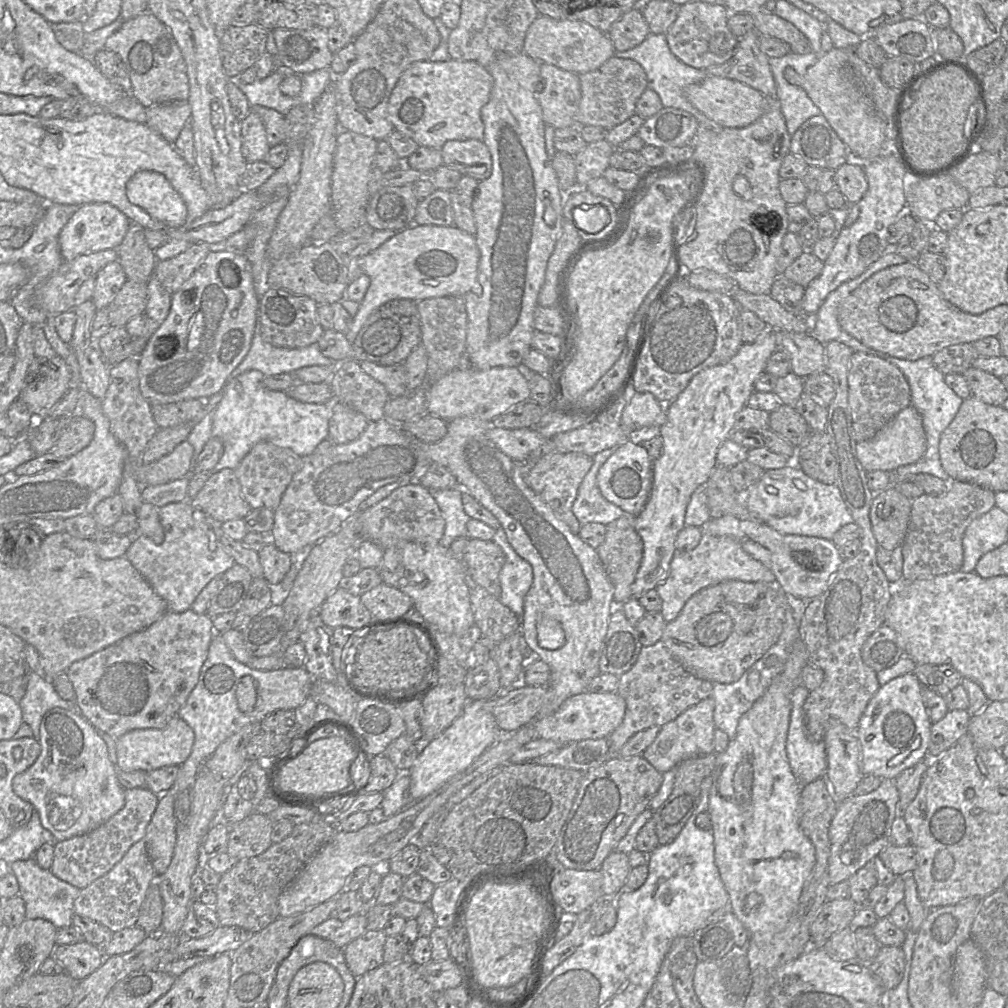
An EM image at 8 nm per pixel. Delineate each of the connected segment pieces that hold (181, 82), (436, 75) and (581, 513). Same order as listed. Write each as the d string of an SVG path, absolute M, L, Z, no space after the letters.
M149 11L125 21L108 37L104 48L121 57L131 80L130 94L145 108L171 102L188 102L190 87L181 50L168 27Z
M415 61L401 74L389 97L389 118L394 130L412 138L419 146L441 149L449 140L483 140L484 123L481 109L488 103L492 87L493 77L488 69L475 61Z
M605 449L592 457L593 464L579 486L577 497L572 505L572 512L581 525L590 522L607 525L625 514L620 507L603 497L597 484L600 467L615 449Z

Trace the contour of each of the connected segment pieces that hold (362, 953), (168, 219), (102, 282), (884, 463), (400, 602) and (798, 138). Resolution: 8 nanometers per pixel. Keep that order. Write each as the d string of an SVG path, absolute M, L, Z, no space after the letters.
M383 930L366 931L343 949L345 961L351 973L361 977L384 963L384 945L387 936Z
M139 171L126 184L128 200L168 228L186 223L187 208L181 195L160 173Z
M117 261L108 263L95 276L92 302L97 310L105 309L117 296L127 277Z
M913 406L901 410L872 439L857 442L856 453L863 468L869 471L896 471L897 468L917 462L926 452L927 438L922 416Z
M381 583L360 596L373 619L404 616L413 606L412 599L399 589Z
M822 114L809 118L791 136L790 152L801 157L808 166L816 166L824 170L837 170L853 159L846 145Z

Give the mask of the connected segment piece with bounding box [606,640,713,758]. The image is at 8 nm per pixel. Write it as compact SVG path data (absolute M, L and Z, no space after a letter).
M662 640L652 646L642 646L632 668L619 677L617 694L626 702L622 723L606 738L610 755L617 757L624 744L637 732L653 726L662 727L700 701L711 697L713 683L686 671L677 662Z

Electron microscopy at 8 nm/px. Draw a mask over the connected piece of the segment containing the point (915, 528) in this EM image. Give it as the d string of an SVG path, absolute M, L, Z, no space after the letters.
M952 481L948 490L941 495L923 493L912 500L910 522L901 544L903 555L903 575L901 582L911 582L931 578L961 569L963 564L963 536L971 522L991 510L995 504L995 492L972 482Z

